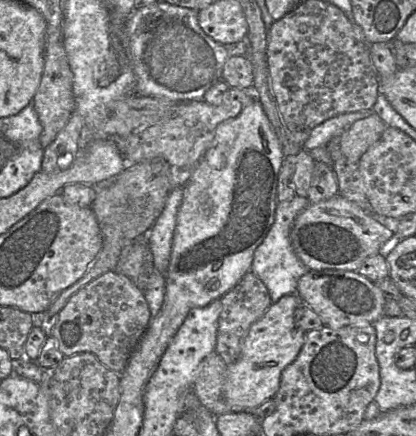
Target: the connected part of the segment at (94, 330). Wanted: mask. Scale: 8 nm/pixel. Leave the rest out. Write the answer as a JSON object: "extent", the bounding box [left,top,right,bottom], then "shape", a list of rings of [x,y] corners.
{"extent":[50,271,151,375],"shape":[[[108,271],[69,298],[58,313],[50,337],[65,358],[91,353],[103,365],[121,375],[151,318],[142,290],[128,277]]]}

